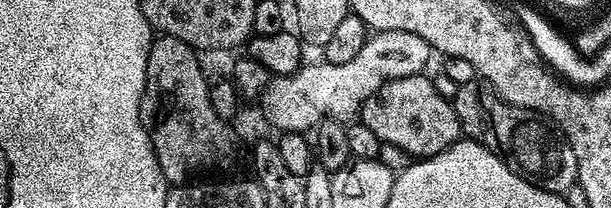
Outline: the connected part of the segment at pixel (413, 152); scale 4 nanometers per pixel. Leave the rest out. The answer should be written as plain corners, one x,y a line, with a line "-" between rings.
421,73
384,83
374,97
364,102
363,123
380,138
381,143
389,142
390,145
396,145
411,157
427,157
442,153
462,135
456,110
453,109
449,99
442,97
442,93
436,91
435,82
431,78
427,79
428,77
427,74

